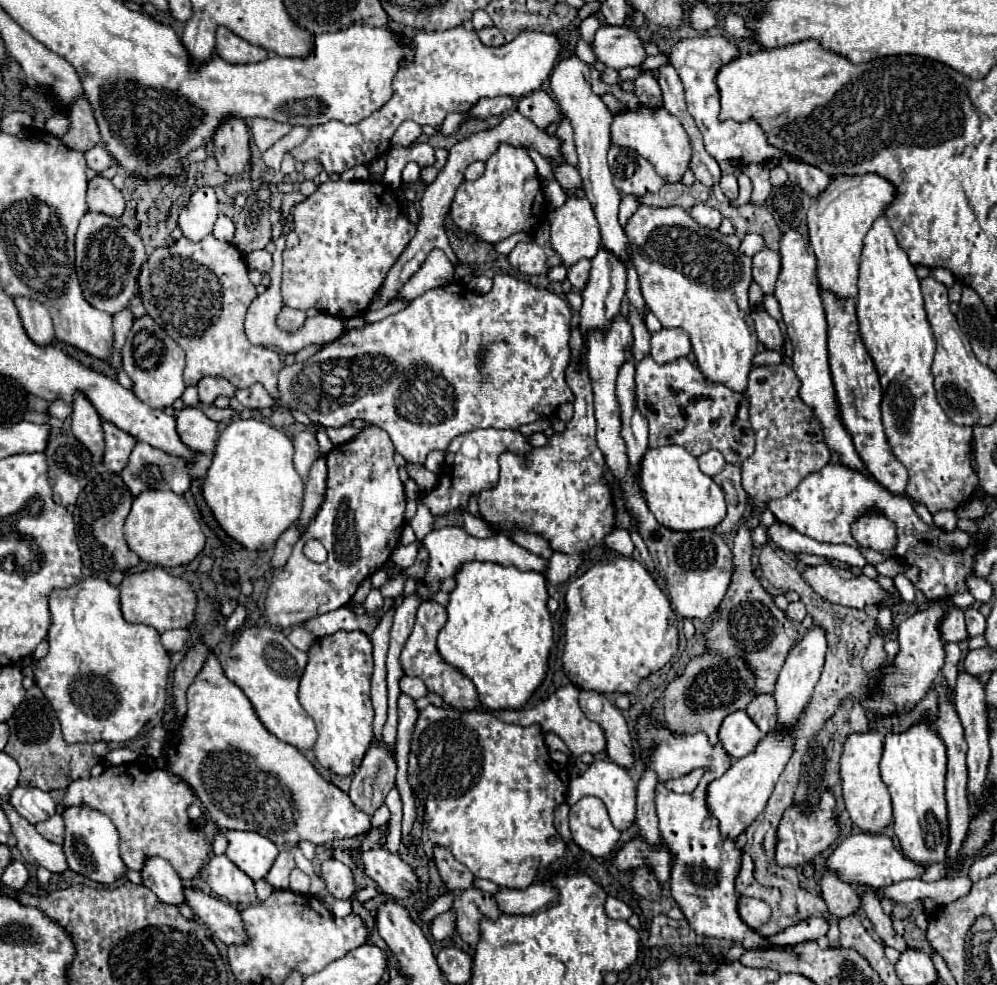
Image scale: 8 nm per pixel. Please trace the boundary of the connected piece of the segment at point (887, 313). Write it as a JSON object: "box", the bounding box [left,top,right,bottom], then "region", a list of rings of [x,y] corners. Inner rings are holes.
{"box":[857,216,977,514],"region":[[[885,216],[879,218],[865,236],[865,248],[861,254],[861,270],[859,270],[857,318],[859,318],[861,340],[875,362],[875,370],[879,374],[883,390],[881,408],[883,408],[883,426],[887,442],[895,458],[903,462],[909,470],[909,484],[907,484],[909,498],[925,504],[931,514],[939,510],[957,510],[963,502],[971,498],[973,490],[977,488],[977,472],[971,466],[973,429],[970,426],[957,426],[955,422],[951,422],[937,402],[933,388],[933,374],[931,374],[935,336],[923,308],[919,278],[905,250],[899,248],[895,234],[889,228]]]}

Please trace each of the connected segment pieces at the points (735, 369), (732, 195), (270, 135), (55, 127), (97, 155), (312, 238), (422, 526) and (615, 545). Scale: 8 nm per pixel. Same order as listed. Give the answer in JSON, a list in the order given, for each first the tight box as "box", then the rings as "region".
[{"box":[625,198,759,394],"region":[[[643,198],[625,232],[647,308],[665,328],[683,328],[689,334],[697,366],[707,382],[723,384],[743,394],[759,340],[749,318],[747,298],[749,282],[753,280],[751,258],[739,252],[741,240],[699,226],[679,206],[653,208]]]},{"box":[719,176,739,201],"region":[[[723,176],[719,186],[729,201],[735,201],[739,194],[739,188],[735,176]]]},{"box":[249,118,293,152],"region":[[[253,118],[249,128],[251,128],[251,136],[253,136],[257,148],[261,152],[265,152],[277,140],[281,140],[293,126],[291,124],[281,124],[281,122],[275,122],[275,120],[267,120],[267,118]]]},{"box":[45,112,69,138],"region":[[[55,112],[47,122],[45,122],[45,130],[57,138],[63,138],[65,132],[69,130],[69,116],[65,112]]]},{"box":[85,144,117,174],"region":[[[97,144],[93,148],[89,148],[85,154],[85,160],[87,160],[87,166],[91,170],[95,170],[97,174],[101,174],[105,168],[109,166],[117,166],[117,160],[107,152],[107,148],[103,144]]]},{"box":[283,182,415,318],"region":[[[325,182],[305,202],[293,206],[293,230],[299,234],[299,246],[283,250],[283,302],[289,308],[317,308],[337,318],[351,318],[365,312],[369,298],[379,290],[389,266],[397,262],[401,250],[411,242],[415,224],[403,214],[397,194],[371,182]]]},{"box":[409,502,435,538],"region":[[[419,502],[417,514],[415,514],[413,522],[409,524],[409,526],[413,528],[415,536],[417,536],[417,538],[425,538],[425,536],[433,530],[433,524],[435,524],[435,516],[429,512],[429,508],[427,508],[423,502]]]},{"box":[605,528,635,556],"region":[[[625,528],[613,530],[613,532],[605,538],[605,546],[607,546],[609,550],[615,550],[615,552],[623,554],[623,556],[631,556],[631,552],[635,550],[635,546],[633,546],[633,542],[631,542],[631,536],[629,536],[629,532],[627,532]]]}]

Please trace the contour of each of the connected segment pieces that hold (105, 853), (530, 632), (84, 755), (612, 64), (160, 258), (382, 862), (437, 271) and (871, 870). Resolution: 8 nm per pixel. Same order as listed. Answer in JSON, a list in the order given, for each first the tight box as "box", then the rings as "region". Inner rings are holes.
[{"box":[61,806,127,884],"region":[[[69,806],[63,810],[61,816],[65,820],[63,852],[67,856],[67,864],[73,872],[83,874],[101,884],[113,884],[127,872],[127,866],[123,864],[121,856],[119,856],[117,828],[103,812],[89,808],[89,806]]]},{"box":[437,562,553,710],"region":[[[469,562],[457,574],[457,588],[451,592],[449,620],[439,632],[437,648],[445,662],[467,674],[479,692],[481,702],[491,710],[521,708],[541,686],[547,674],[547,660],[553,646],[551,614],[547,610],[547,584],[539,572],[521,572],[515,566],[497,566],[493,562]]]},{"box":[5,686,109,792],"region":[[[31,686],[27,690],[25,700],[13,714],[15,716],[7,722],[11,728],[11,736],[5,746],[5,752],[9,756],[13,756],[17,760],[17,764],[21,766],[21,776],[19,776],[21,786],[35,786],[45,792],[67,788],[69,782],[81,778],[95,764],[103,762],[109,752],[109,746],[103,740],[93,742],[93,744],[87,744],[87,742],[67,744],[63,740],[61,726],[55,718],[55,710],[51,708],[49,700],[45,698],[45,694],[41,692],[39,686]]]},{"box":[593,26,647,70],"region":[[[603,26],[593,42],[595,58],[609,68],[621,70],[625,66],[641,66],[647,58],[645,42],[639,38],[637,28],[631,26]]]},{"box":[139,234,281,398],"region":[[[209,234],[199,242],[191,242],[183,236],[171,248],[153,250],[149,260],[141,268],[139,292],[147,308],[147,314],[157,324],[161,324],[167,330],[167,334],[185,350],[187,360],[183,380],[187,386],[197,384],[205,376],[223,376],[235,388],[249,388],[253,384],[261,384],[273,398],[279,398],[277,390],[277,374],[281,370],[279,354],[271,348],[251,344],[243,330],[245,310],[249,308],[249,302],[253,302],[253,298],[257,296],[257,290],[247,278],[247,264],[243,260],[243,254],[233,244],[221,242],[213,234]]]},{"box":[353,848,419,900],"region":[[[369,848],[357,850],[353,856],[357,858],[357,866],[391,898],[403,900],[411,892],[417,892],[419,880],[415,872],[397,854],[389,854],[383,848]]]},{"box":[397,250,455,300],"region":[[[431,250],[425,260],[425,266],[421,266],[417,274],[413,274],[413,278],[401,288],[401,294],[397,298],[415,300],[417,296],[421,296],[431,288],[447,286],[449,282],[453,282],[453,272],[455,272],[455,266],[449,262],[445,252]]]},{"box":[825,832,925,886],"region":[[[859,832],[855,836],[845,838],[835,852],[827,858],[825,862],[829,872],[835,872],[839,876],[839,880],[847,882],[847,884],[867,884],[867,886],[889,886],[907,878],[919,878],[925,868],[917,866],[915,862],[909,862],[909,858],[905,858],[901,852],[897,852],[897,848],[893,846],[893,840],[887,838],[885,834],[865,834]]]}]

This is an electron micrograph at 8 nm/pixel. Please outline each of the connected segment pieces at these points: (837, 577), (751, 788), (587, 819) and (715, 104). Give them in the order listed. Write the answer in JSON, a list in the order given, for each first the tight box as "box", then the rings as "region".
[{"box":[801,564,899,608],"region":[[[831,564],[805,566],[801,576],[821,598],[841,606],[851,608],[865,608],[867,604],[877,606],[883,604],[885,598],[889,598],[893,604],[899,602],[895,594],[883,590],[875,580],[847,568],[837,568]]]},{"box":[707,730,793,840],"region":[[[771,730],[751,754],[735,760],[721,778],[713,780],[707,786],[707,810],[713,818],[717,818],[723,838],[735,840],[765,810],[773,786],[777,784],[777,778],[781,776],[785,762],[789,762],[791,752],[793,752],[793,734]]]},{"box":[569,796,619,858],"region":[[[585,796],[571,806],[569,826],[575,844],[595,858],[609,856],[619,842],[619,830],[611,824],[605,804],[595,796]]]},{"box":[669,36,781,164],"region":[[[697,36],[697,38],[683,38],[673,44],[669,60],[673,68],[677,70],[683,88],[685,88],[685,102],[689,114],[695,118],[695,124],[699,132],[703,134],[705,148],[707,152],[717,160],[717,162],[735,162],[735,164],[767,164],[773,158],[781,158],[781,150],[771,146],[767,140],[767,132],[761,128],[761,124],[755,118],[749,118],[745,122],[735,122],[735,120],[719,120],[719,88],[715,82],[715,76],[719,68],[725,64],[733,62],[735,58],[741,56],[741,50],[735,42],[731,42],[725,36]]]}]

